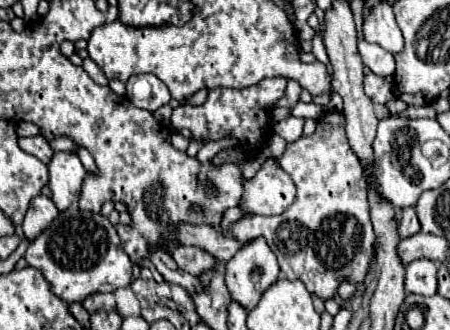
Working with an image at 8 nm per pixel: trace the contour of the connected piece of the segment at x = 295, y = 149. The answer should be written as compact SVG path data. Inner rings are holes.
M327 112L323 118L317 120L317 130L307 136L299 138L297 142L287 144L283 158L279 158L281 168L291 174L297 186L295 202L279 216L251 216L235 222L231 226L231 234L241 242L247 244L255 238L265 238L271 252L277 256L279 268L289 280L301 280L305 288L323 300L333 298L339 288L341 280L349 280L353 284L361 284L369 272L369 260L373 252L373 226L369 218L369 202L367 202L367 186L363 180L363 168L351 150L347 136L345 136L345 118L339 112Z

